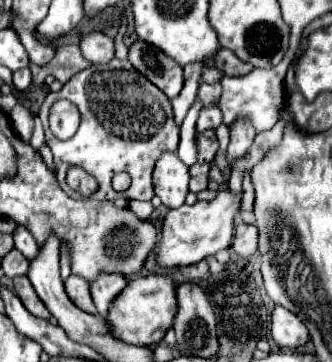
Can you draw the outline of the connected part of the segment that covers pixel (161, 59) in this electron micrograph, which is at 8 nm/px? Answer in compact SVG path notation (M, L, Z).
M138 39L128 49L128 61L170 99L182 91L182 67L176 65L176 61L172 61L162 49L156 49L154 45Z

